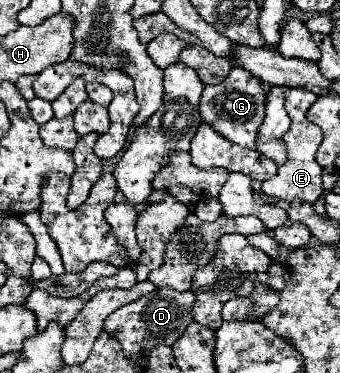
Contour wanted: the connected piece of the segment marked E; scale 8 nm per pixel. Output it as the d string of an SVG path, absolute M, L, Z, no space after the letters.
M294 87L286 89L286 111L288 111L292 125L282 139L288 145L288 161L282 167L278 167L278 173L272 179L262 183L262 191L270 197L278 197L278 199L286 199L286 201L300 199L304 203L314 203L324 193L322 167L316 161L316 151L318 151L318 145L322 143L322 129L318 129L318 125L314 125L306 119L306 111L316 99L318 99L318 95L310 93L308 89L294 89Z

